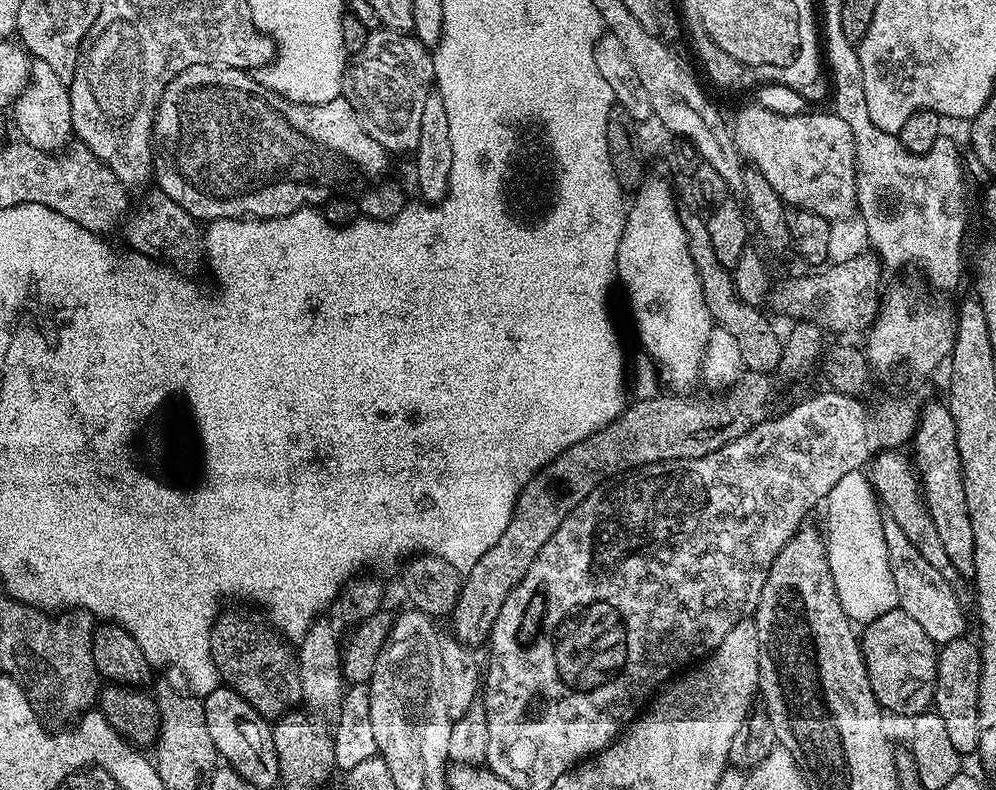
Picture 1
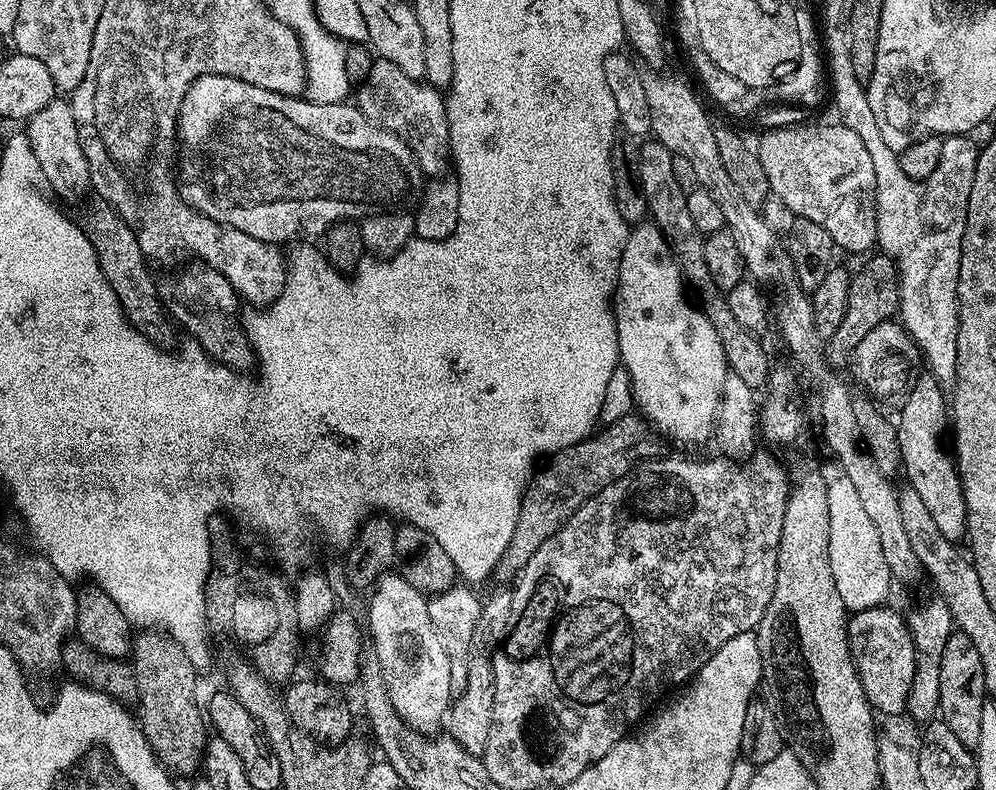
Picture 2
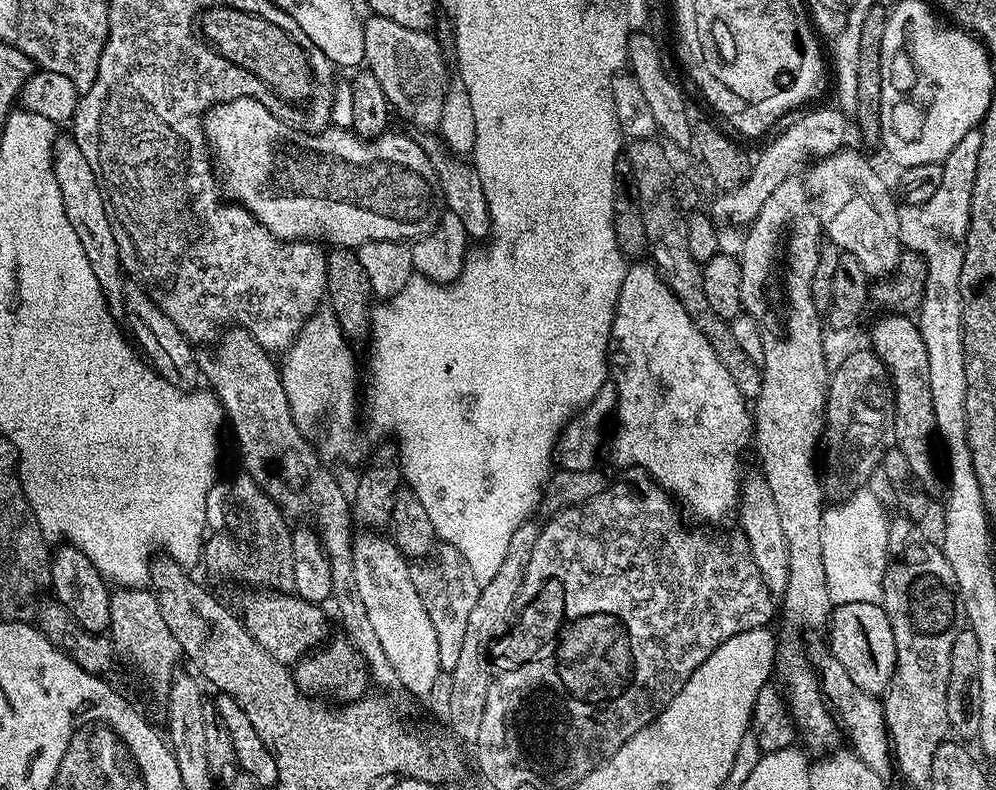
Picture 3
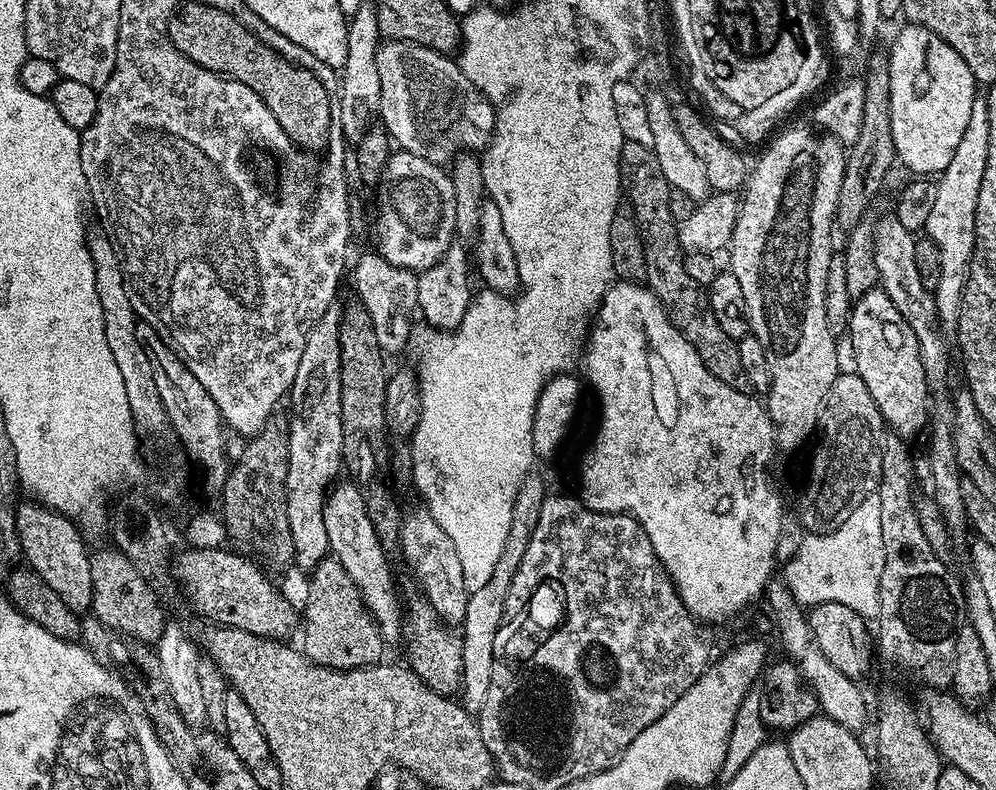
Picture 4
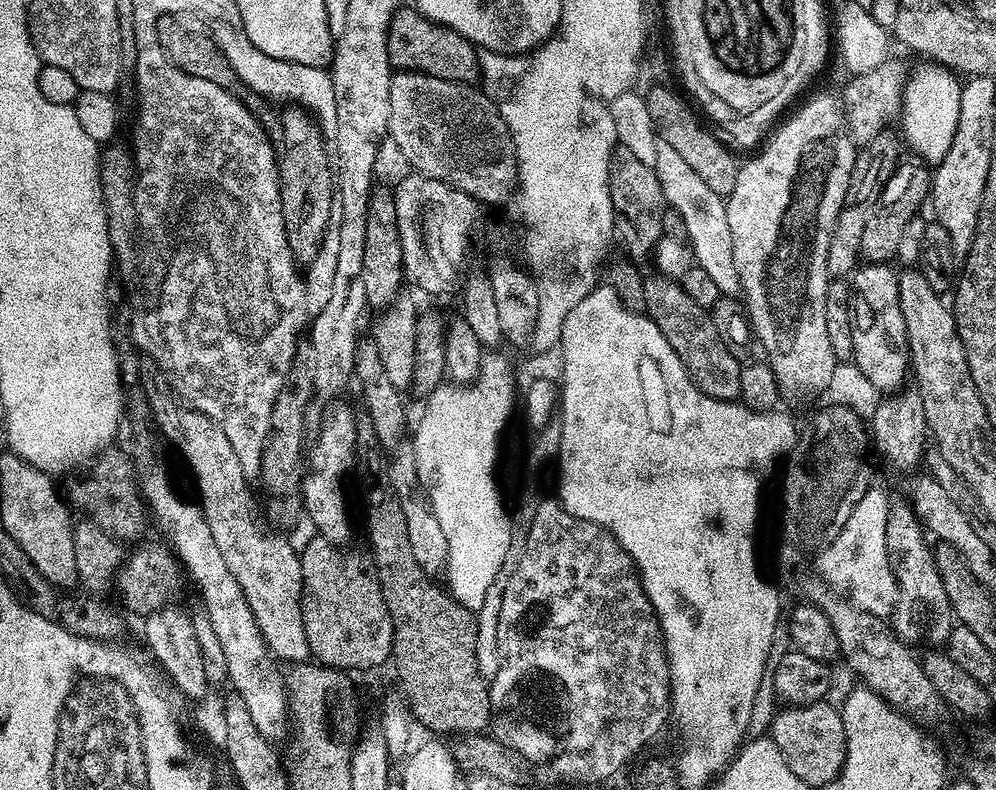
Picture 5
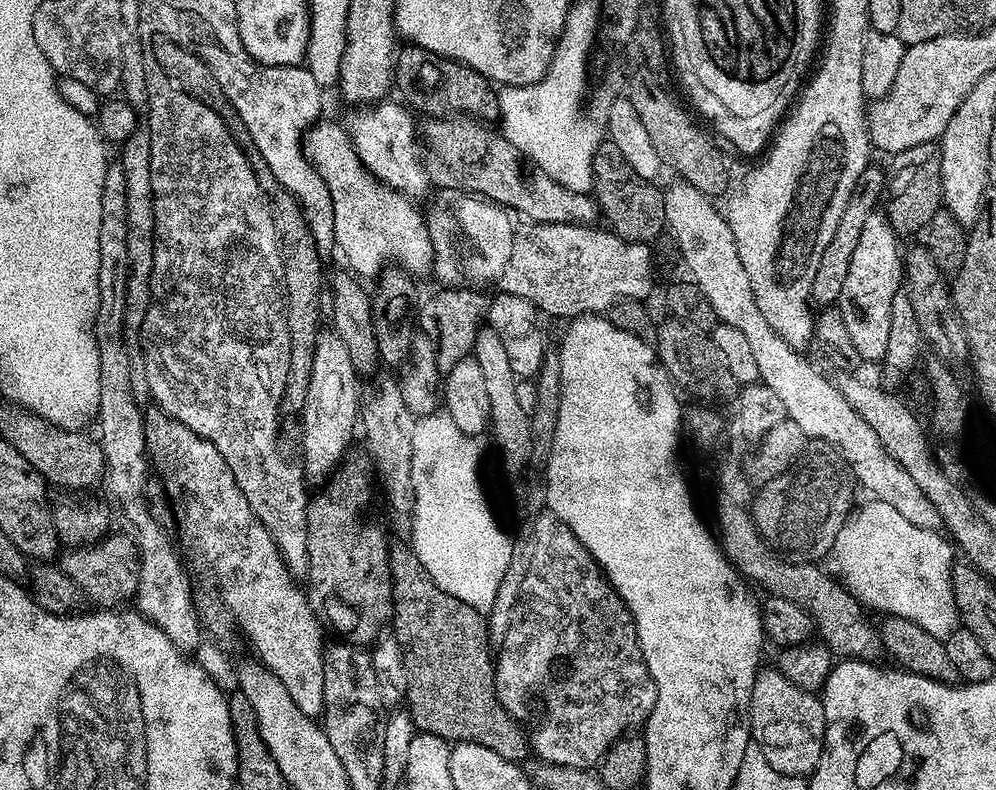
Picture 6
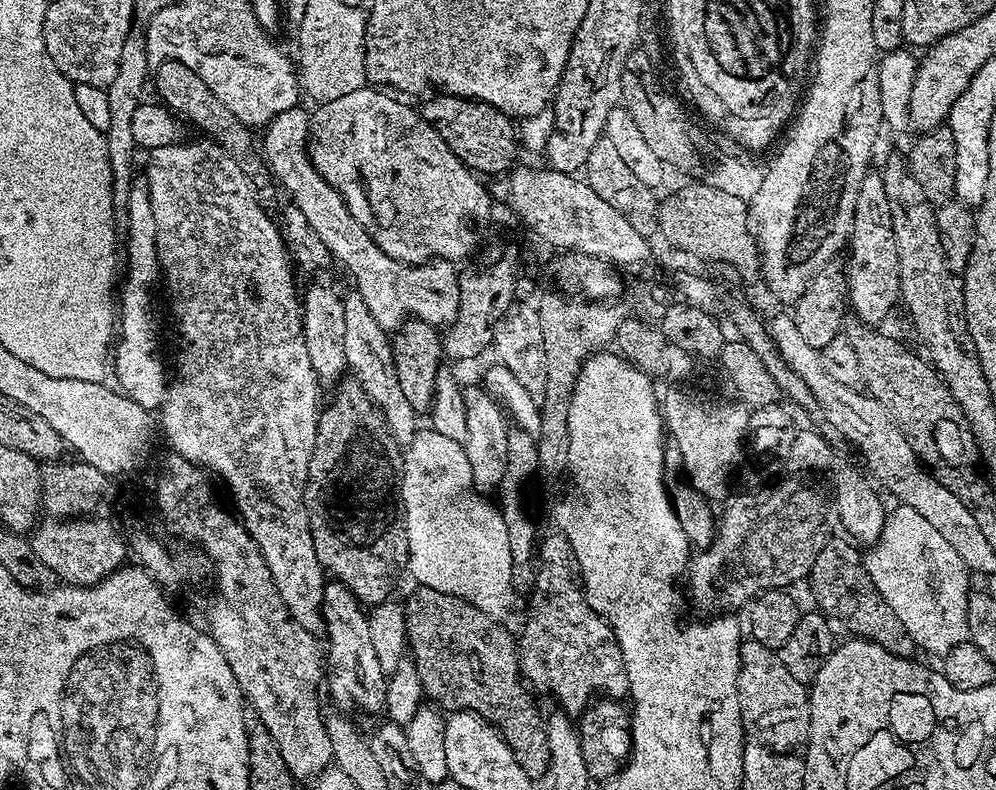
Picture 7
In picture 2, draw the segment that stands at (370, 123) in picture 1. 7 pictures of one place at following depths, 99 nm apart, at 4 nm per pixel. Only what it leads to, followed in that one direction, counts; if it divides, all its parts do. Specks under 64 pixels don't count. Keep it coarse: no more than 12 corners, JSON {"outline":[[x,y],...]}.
{"outline":[[380,58],[354,100],[435,177],[450,148],[441,89]]}

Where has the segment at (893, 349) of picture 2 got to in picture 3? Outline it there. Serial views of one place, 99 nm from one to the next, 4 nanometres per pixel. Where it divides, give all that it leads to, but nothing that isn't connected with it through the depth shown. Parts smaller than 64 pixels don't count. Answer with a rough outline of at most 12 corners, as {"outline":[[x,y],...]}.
{"outline":[[875,352],[835,365],[824,495],[877,475],[894,440],[892,381]]}

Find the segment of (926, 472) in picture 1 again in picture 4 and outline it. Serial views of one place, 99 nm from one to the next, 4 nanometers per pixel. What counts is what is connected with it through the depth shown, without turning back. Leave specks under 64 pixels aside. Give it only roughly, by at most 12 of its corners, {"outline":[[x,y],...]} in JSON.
{"outline":[[883,288],[848,319],[854,371],[885,425],[929,423],[918,338]]}

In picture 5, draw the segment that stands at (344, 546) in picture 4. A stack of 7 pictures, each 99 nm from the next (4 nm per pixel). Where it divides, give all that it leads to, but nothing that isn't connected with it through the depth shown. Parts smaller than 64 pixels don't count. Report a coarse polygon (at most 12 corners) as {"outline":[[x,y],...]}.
{"outline":[[331,405],[306,456],[302,508],[347,545],[357,414]]}

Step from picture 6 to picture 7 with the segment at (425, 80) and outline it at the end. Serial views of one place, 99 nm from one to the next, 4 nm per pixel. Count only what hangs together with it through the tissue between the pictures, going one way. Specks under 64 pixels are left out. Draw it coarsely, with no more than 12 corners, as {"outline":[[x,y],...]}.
{"outline":[[436,94],[422,115],[473,173],[507,173],[522,152],[513,117]]}

